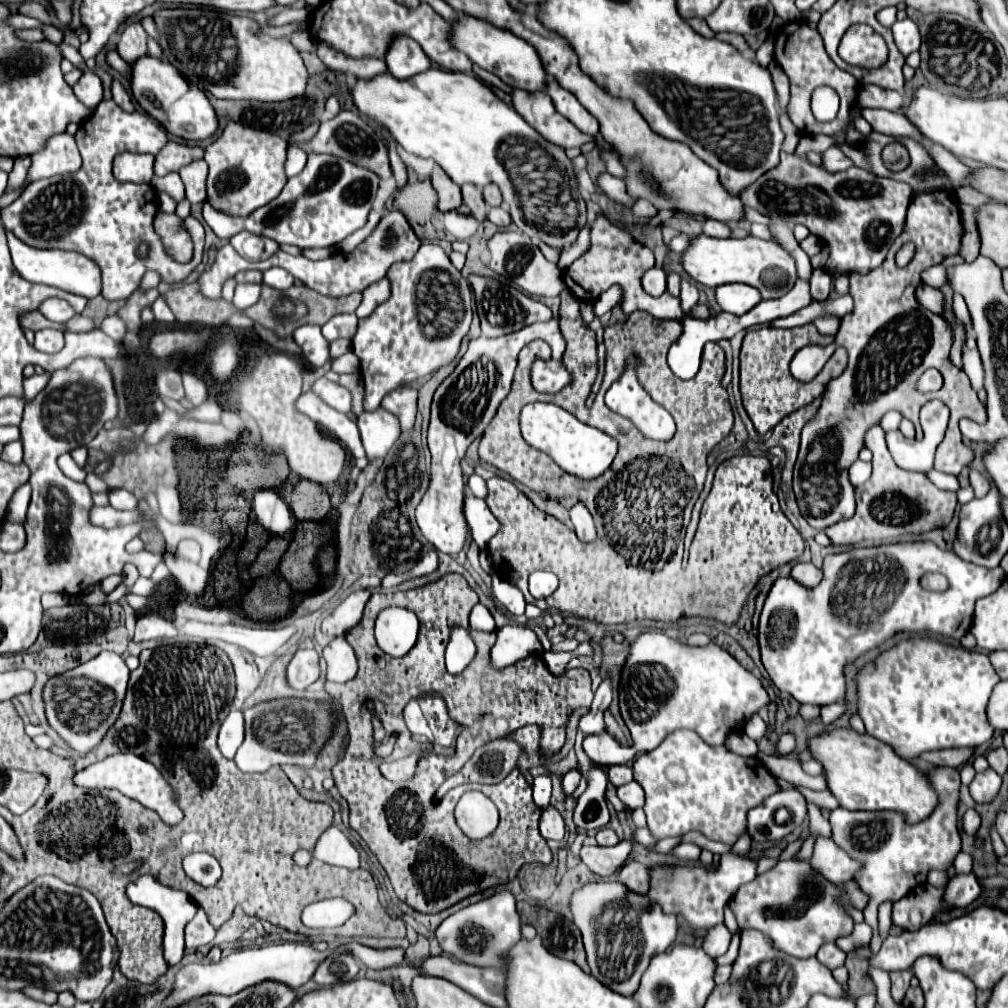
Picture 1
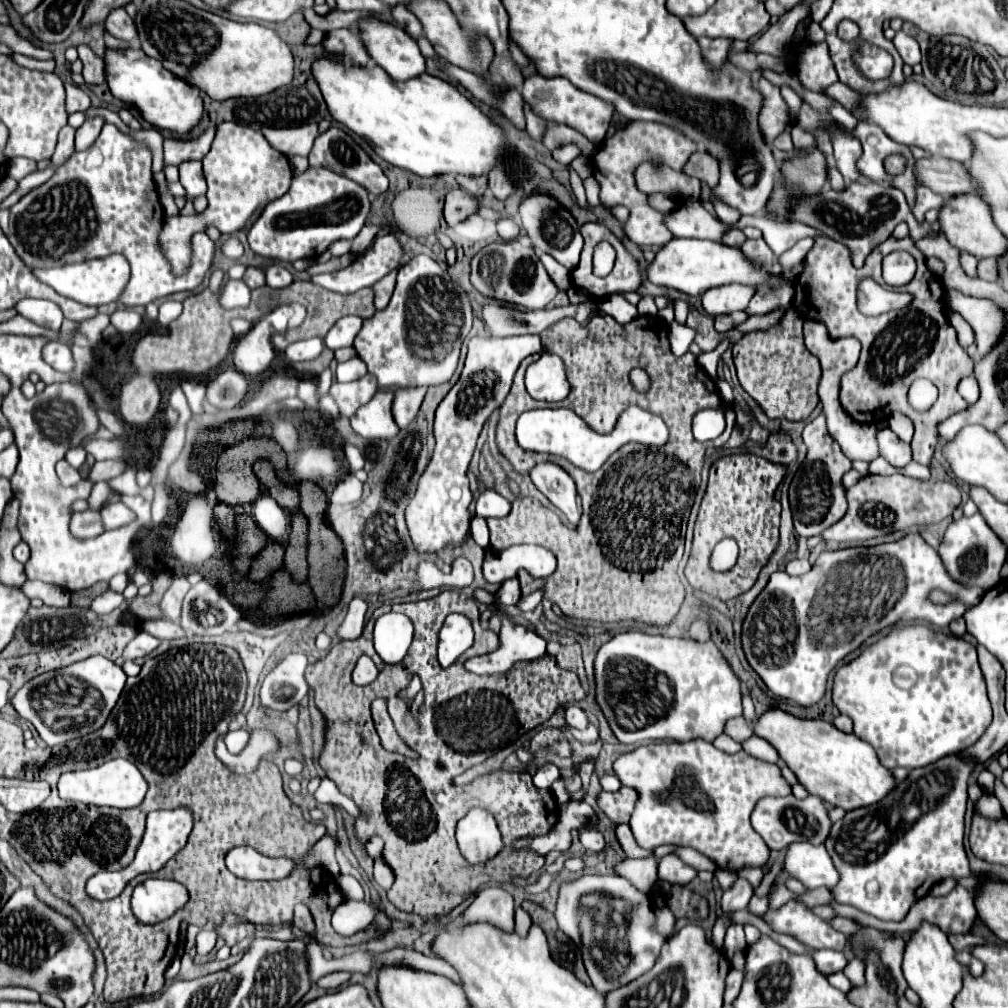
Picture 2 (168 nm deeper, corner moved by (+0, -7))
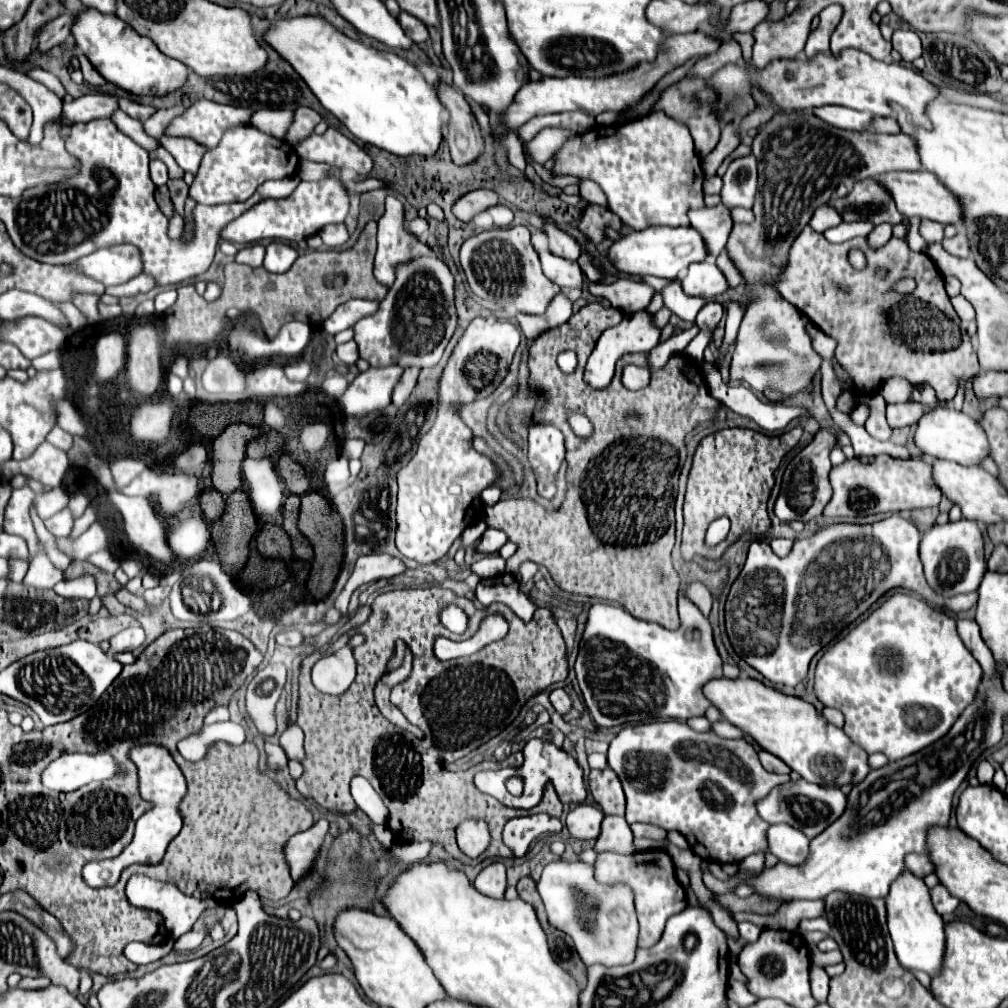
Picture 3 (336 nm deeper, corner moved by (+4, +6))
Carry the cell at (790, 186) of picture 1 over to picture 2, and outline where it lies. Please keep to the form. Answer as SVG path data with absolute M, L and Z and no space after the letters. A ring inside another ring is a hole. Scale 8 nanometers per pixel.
M852 182L842 192L824 190L816 198L802 200L794 208L792 218L796 222L804 222L804 224L816 228L818 232L822 232L824 236L848 246L852 250L852 260L854 260L856 268L864 266L864 260L872 252L872 248L876 248L884 240L888 240L892 230L900 222L906 222L910 226L910 238L914 238L914 240L924 238L930 232L928 224L924 224L924 226L916 224L902 190L894 190L892 186L878 184L878 182L868 182L868 184ZM914 226L918 226L918 228L914 228Z

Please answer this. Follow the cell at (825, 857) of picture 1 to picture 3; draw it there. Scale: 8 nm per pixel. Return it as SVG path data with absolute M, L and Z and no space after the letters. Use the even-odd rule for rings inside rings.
M772 825L768 829L768 849L788 865L802 865L810 855L810 839L790 825Z

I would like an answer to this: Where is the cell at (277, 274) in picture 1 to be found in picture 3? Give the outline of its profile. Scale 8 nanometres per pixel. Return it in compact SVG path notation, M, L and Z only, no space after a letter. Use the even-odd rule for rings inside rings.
M272 241L266 247L266 257L264 257L264 269L268 269L270 273L284 273L292 267L292 263L296 261L298 251L286 243L276 243Z

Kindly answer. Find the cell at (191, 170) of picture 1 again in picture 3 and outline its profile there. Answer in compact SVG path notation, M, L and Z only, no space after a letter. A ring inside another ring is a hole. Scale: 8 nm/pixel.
M162 137L160 139L162 147L176 159L176 163L196 175L198 173L198 167L200 167L200 161L202 161L202 155L206 153L206 147L204 145L196 145L196 141L188 141L188 139L174 139L174 137Z

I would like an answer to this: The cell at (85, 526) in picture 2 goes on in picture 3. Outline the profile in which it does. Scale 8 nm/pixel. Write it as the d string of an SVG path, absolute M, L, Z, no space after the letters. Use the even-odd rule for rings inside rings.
M66 507L64 511L56 513L52 519L48 519L46 523L46 529L56 535L56 537L66 537L72 533L72 527L74 527L74 517L72 517L72 511Z

